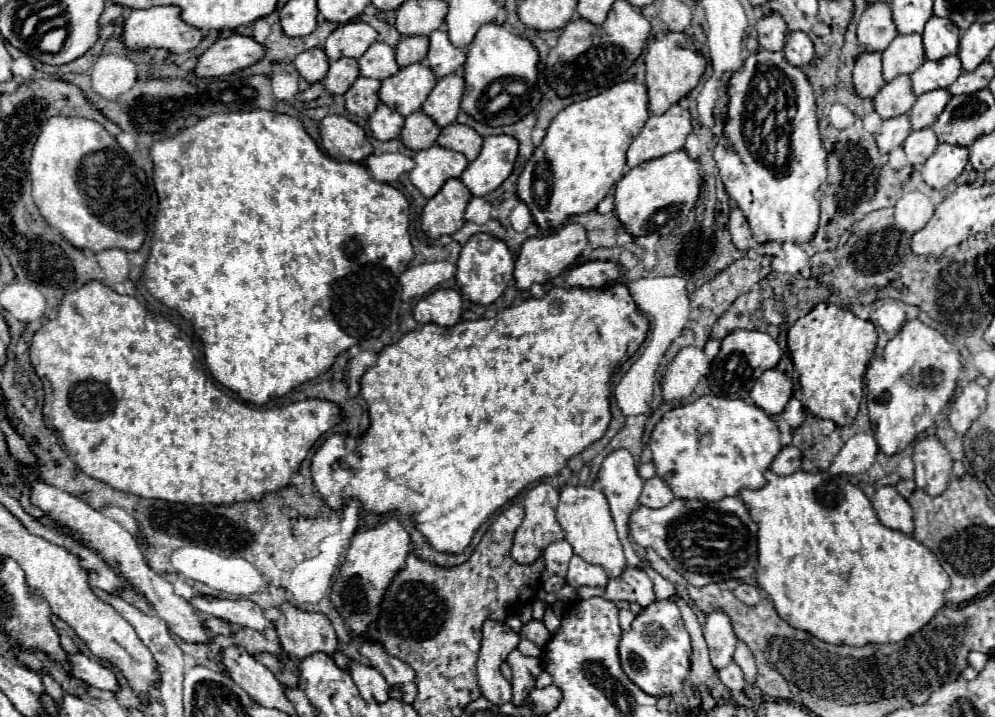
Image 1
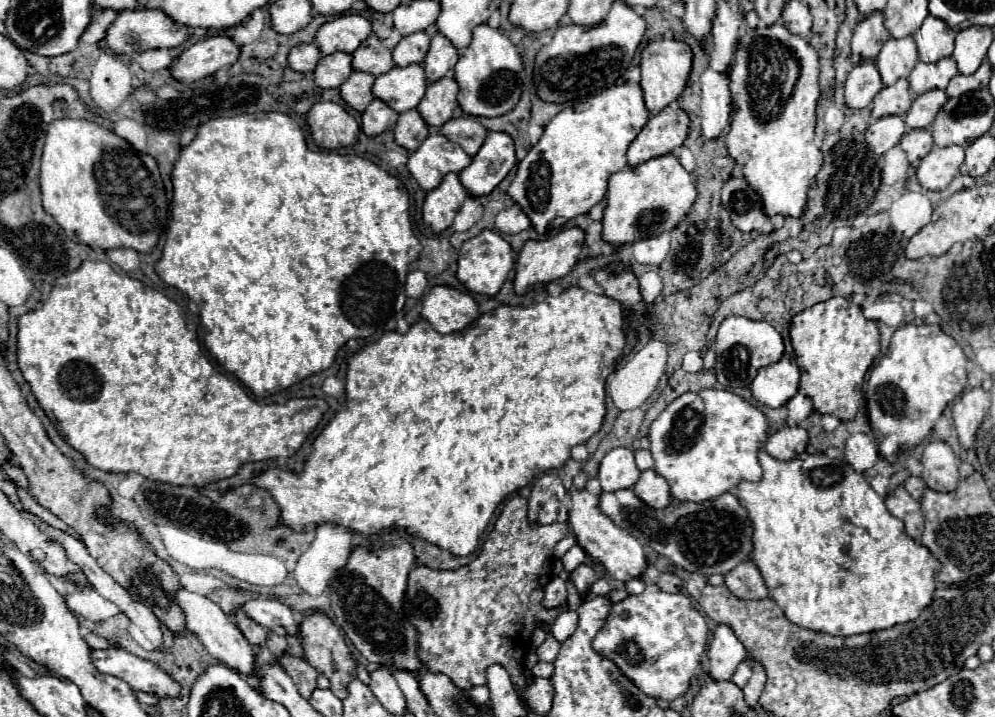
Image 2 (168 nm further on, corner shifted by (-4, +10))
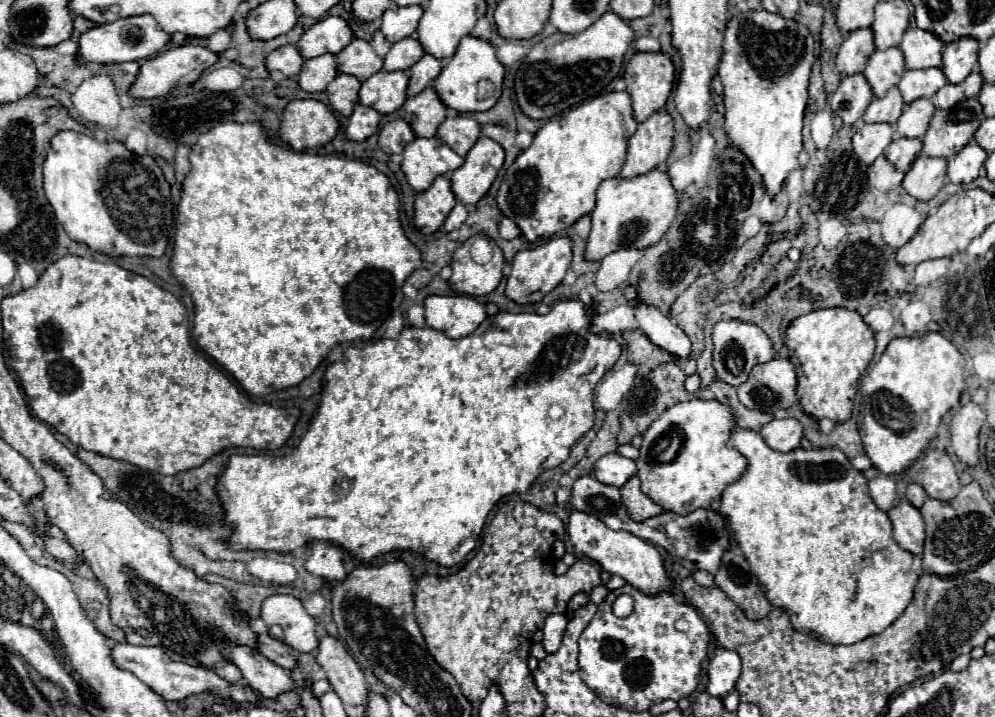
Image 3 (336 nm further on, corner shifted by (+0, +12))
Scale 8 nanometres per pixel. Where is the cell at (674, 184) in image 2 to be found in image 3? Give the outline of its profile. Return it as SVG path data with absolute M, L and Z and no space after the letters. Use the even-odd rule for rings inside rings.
M659 169L633 179L613 177L603 181L597 189L597 205L591 213L591 233L585 247L585 259L601 261L609 253L623 247L647 249L655 245L677 215L677 205L679 193L673 189L667 173Z

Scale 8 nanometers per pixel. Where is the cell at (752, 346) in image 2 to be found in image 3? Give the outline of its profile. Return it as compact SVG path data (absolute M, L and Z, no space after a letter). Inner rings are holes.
M719 321L713 329L713 367L717 371L717 377L733 387L741 385L743 381L747 381L749 371L759 365L759 363L767 363L773 359L773 345L769 341L769 337L763 333L763 329L759 329L757 325L751 323L741 323L741 321Z

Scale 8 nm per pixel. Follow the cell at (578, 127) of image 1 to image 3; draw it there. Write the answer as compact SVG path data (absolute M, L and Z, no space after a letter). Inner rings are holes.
M625 91L595 97L589 103L583 103L559 117L553 117L537 131L531 147L523 151L515 159L515 163L507 169L505 181L497 191L497 205L501 213L505 217L511 217L519 225L521 235L529 243L537 243L541 239L547 241L557 231L571 227L579 217L589 215L593 211L595 191L599 183L617 177L621 173L621 167L627 157L627 141L635 133L635 129L637 121L633 119L631 97Z

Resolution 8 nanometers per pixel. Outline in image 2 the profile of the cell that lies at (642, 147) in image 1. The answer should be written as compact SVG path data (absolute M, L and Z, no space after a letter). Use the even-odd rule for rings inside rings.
M669 105L661 113L649 117L647 125L629 145L627 161L631 167L671 153L683 145L689 131L689 115L679 105Z

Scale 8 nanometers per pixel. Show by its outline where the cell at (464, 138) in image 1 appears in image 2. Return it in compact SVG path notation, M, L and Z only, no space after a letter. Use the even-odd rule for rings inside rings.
M475 117L449 119L439 131L453 143L461 145L467 151L467 155L471 155L471 157L479 151L479 147L483 145L483 141L487 137L485 127Z

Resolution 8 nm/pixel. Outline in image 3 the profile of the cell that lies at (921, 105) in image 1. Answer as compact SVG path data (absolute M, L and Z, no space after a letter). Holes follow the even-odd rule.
M917 99L903 107L903 115L897 121L897 131L901 137L923 137L927 133L927 125L935 113L935 107L929 99Z

